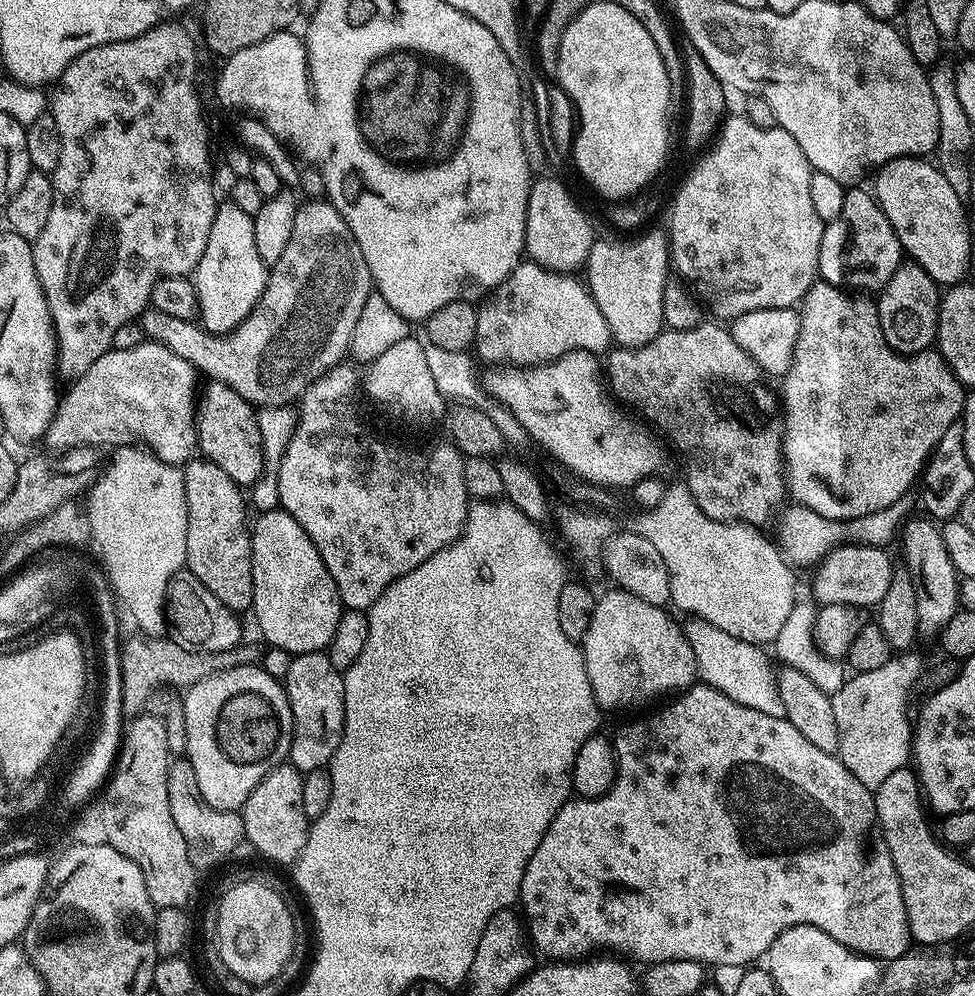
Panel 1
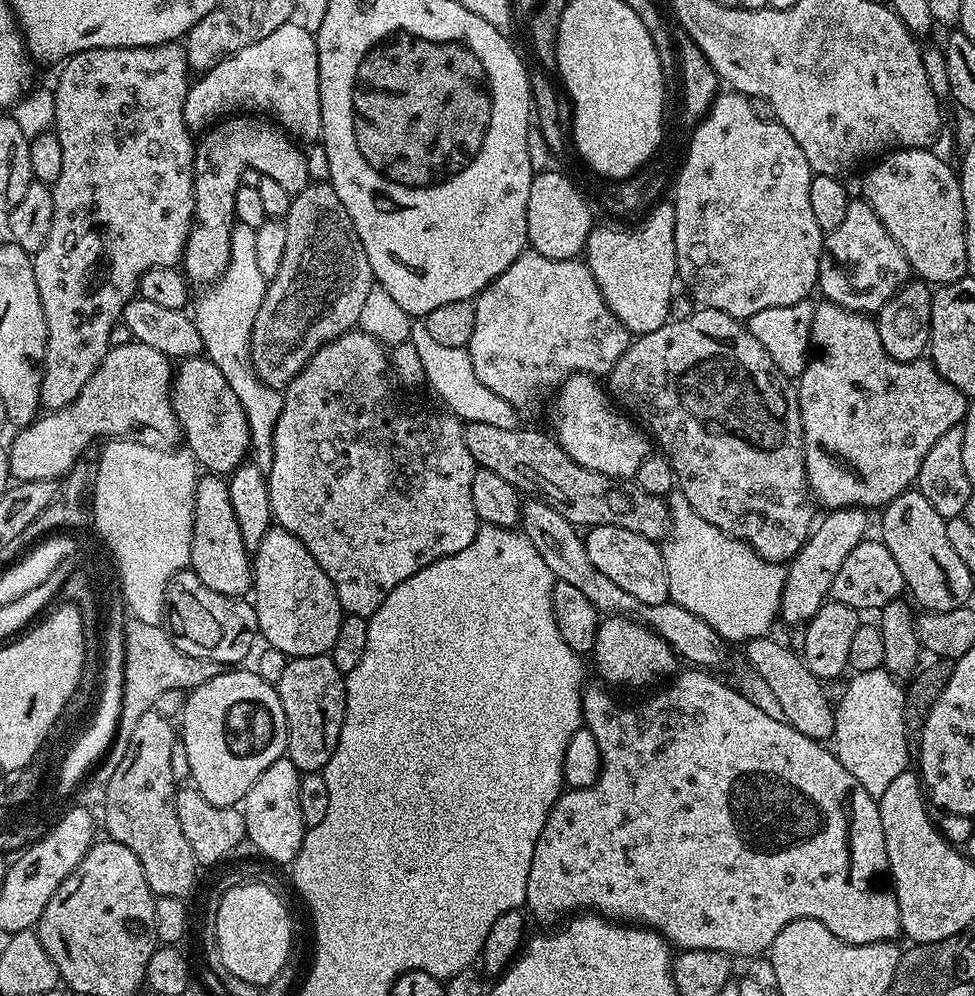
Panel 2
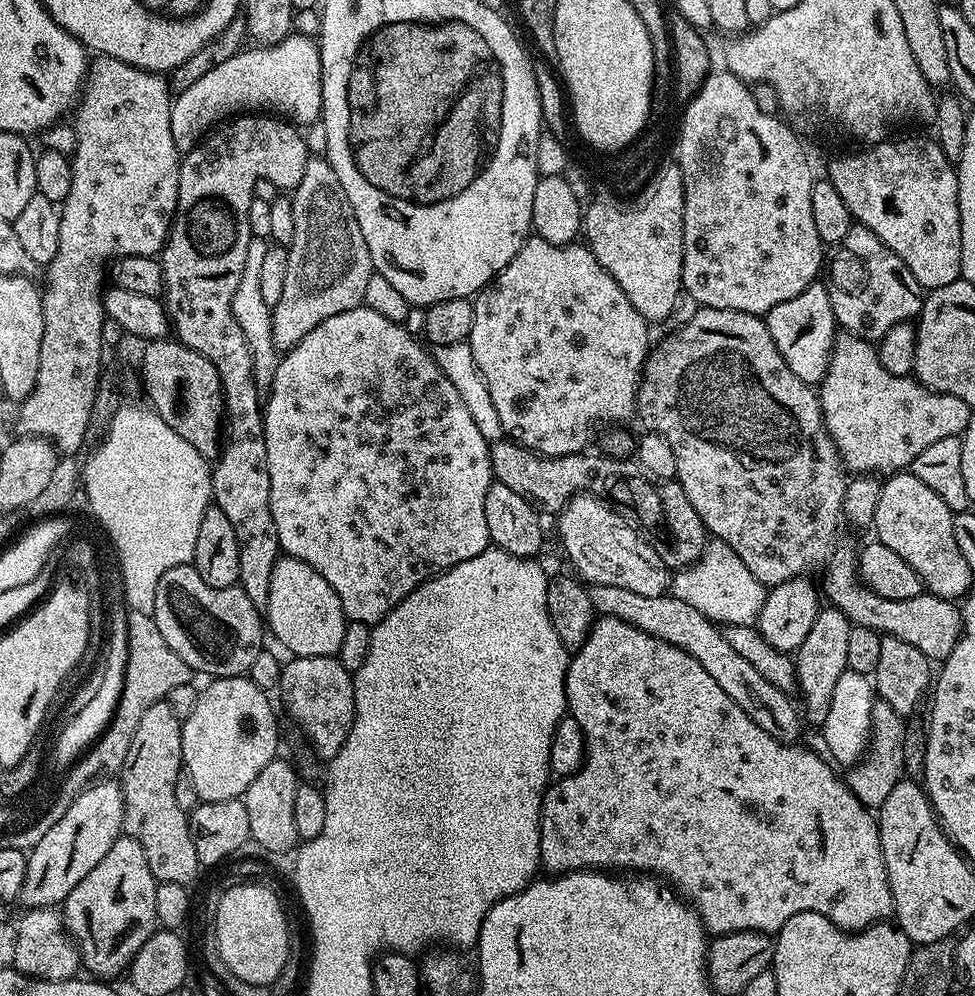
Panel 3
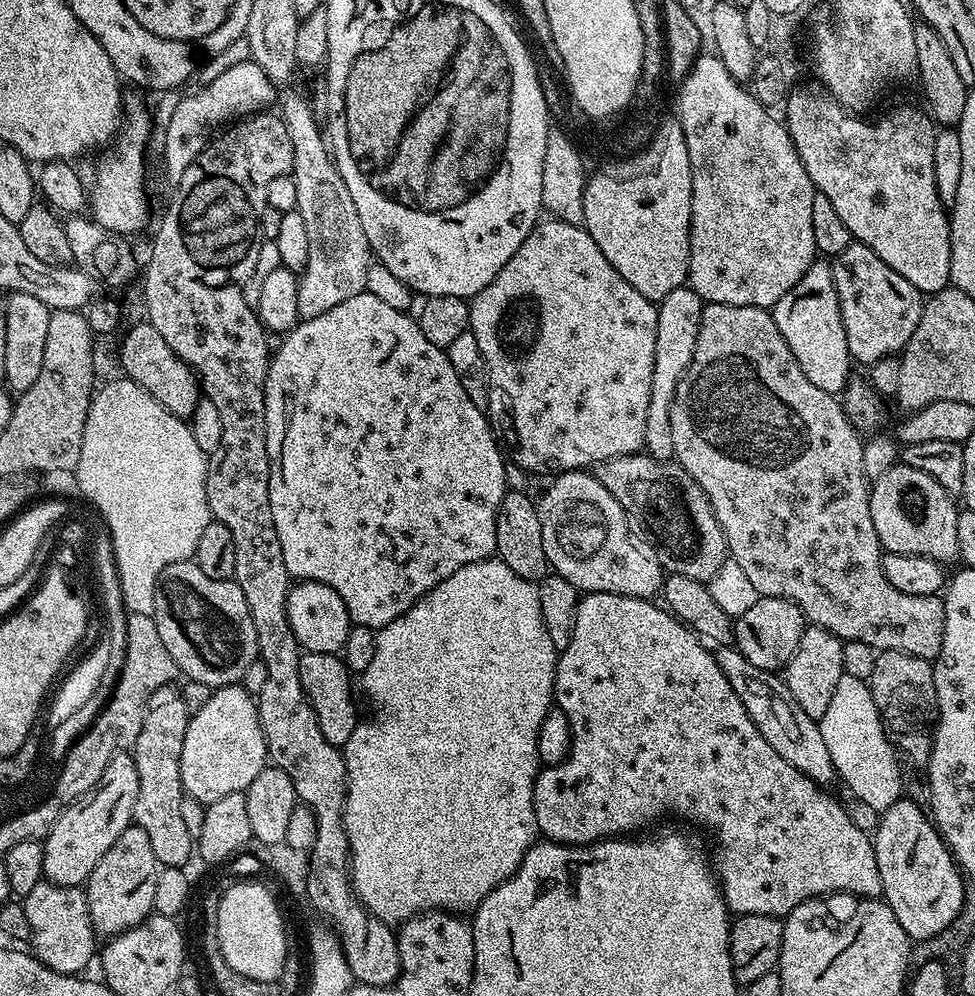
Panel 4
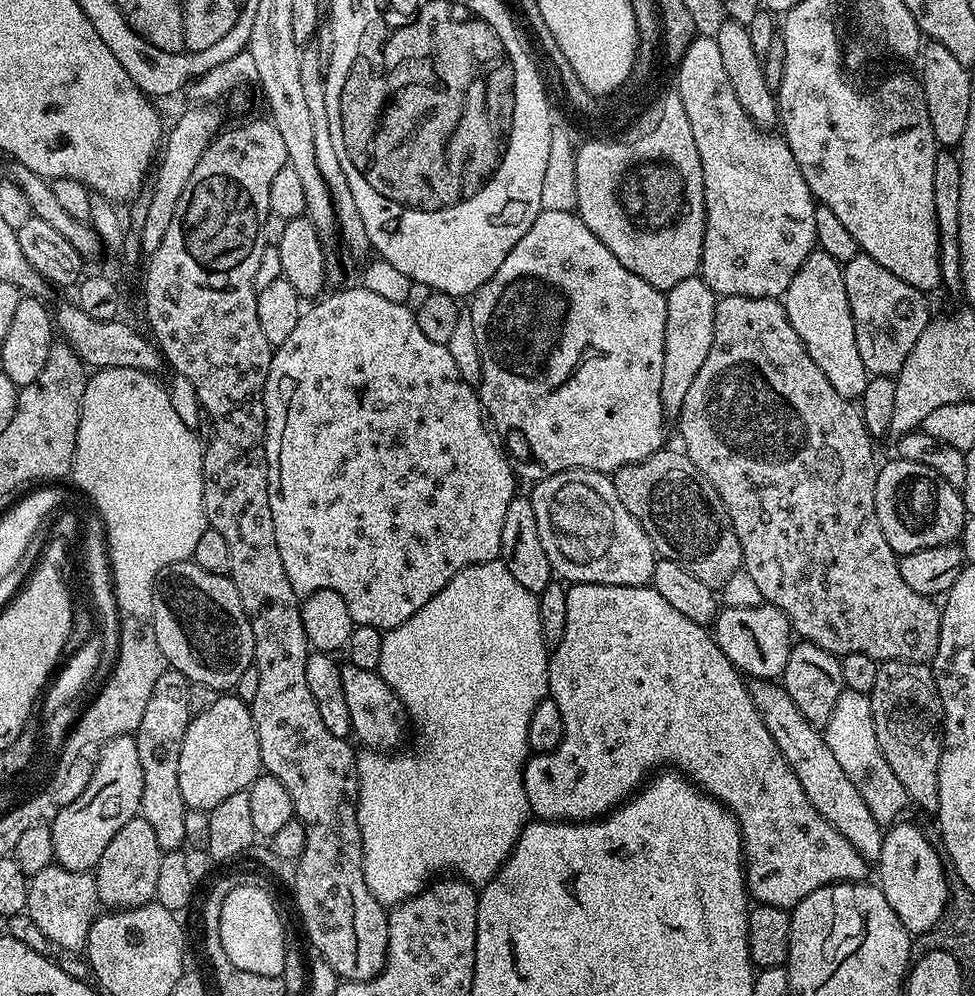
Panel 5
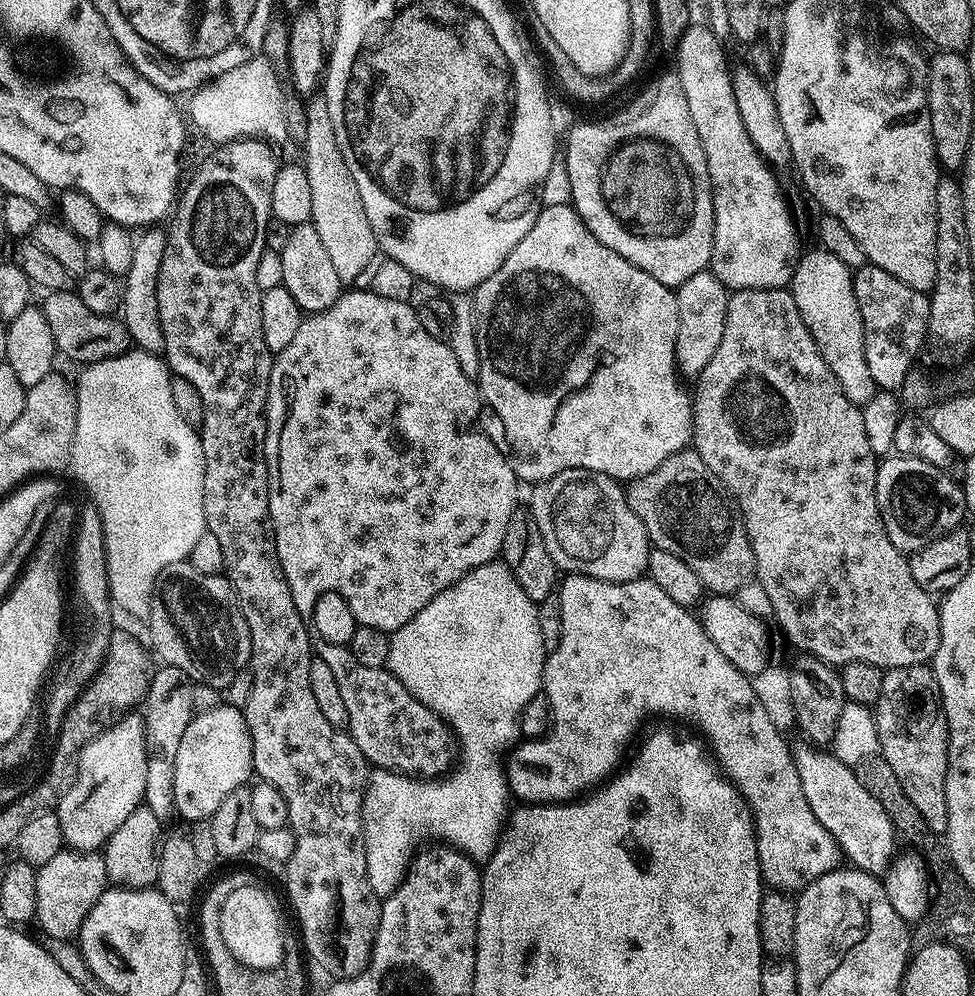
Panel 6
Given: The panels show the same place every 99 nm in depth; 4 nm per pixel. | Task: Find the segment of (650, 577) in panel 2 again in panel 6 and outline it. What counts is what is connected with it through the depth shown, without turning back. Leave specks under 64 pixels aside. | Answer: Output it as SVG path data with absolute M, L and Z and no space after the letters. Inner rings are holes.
M575 468L562 470L554 478L539 481L532 492L530 515L541 531L542 542L549 551L557 569L564 574L589 576L606 582L639 580L648 571L650 541L638 514L630 510L625 489L617 481L601 472Z

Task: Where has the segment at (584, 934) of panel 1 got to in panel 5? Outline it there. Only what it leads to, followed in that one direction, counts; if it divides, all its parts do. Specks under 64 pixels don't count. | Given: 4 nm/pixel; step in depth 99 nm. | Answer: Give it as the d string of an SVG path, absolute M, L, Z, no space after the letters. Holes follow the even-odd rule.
M572 584L567 589L567 594L565 634L555 646L548 661L548 691L550 699L556 703L558 710L562 710L564 737L554 751L529 755L528 763L524 765L524 785L528 806L539 819L587 822L609 815L645 783L649 773L671 766L675 771L687 776L712 799L719 800L740 823L740 837L744 843L744 879L748 882L748 895L756 904L769 904L791 910L798 902L802 902L802 898L806 898L806 894L824 888L827 884L860 882L867 877L864 875L870 867L869 861L832 823L822 818L822 814L818 814L810 798L806 798L806 790L802 790L802 782L798 782L794 770L790 770L786 758L772 741L770 730L766 730L748 693L745 677L739 668L733 666L730 658L722 654L722 650L716 644L715 635L705 625L695 624L690 618L678 613L652 586L635 588L605 584Z

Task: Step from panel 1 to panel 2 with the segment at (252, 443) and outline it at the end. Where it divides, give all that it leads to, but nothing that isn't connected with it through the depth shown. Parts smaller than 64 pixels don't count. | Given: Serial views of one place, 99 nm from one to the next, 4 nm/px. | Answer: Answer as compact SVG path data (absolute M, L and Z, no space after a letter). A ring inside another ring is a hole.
M187 357L179 364L173 375L171 399L183 439L186 438L187 451L205 471L213 475L231 475L250 452L245 410L229 380L208 357Z

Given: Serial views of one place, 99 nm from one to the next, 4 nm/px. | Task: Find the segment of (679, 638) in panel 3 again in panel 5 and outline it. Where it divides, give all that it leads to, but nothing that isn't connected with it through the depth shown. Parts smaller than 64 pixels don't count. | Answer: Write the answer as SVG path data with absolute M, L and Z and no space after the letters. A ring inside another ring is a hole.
M752 678L747 681L746 687L766 730L770 730L772 741L786 758L790 770L794 770L798 782L802 782L802 790L806 790L806 798L810 798L818 814L832 823L866 860L872 862L879 859L883 840L882 825L876 821L874 814L870 814L870 806L866 806L854 782L846 778L846 770L838 766L830 746L826 746L823 731L806 722L798 706L794 706L788 691L779 683Z

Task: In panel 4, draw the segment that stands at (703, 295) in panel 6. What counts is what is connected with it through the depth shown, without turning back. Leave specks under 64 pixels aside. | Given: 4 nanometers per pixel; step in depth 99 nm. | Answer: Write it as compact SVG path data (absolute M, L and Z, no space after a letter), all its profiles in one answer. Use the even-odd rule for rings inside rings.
M693 288L670 290L666 298L658 301L658 338L654 344L654 378L650 378L650 410L646 410L646 434L644 448L647 455L656 460L672 460L675 457L674 434L670 431L670 410L678 382L686 374L698 346L700 316L706 301Z

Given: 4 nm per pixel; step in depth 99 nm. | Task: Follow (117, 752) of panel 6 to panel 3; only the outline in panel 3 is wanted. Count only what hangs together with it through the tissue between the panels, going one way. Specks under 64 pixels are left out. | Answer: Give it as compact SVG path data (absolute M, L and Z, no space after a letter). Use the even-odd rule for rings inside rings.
M109 778L90 786L54 822L46 834L42 834L42 842L27 853L25 881L22 884L19 903L25 909L51 908L63 905L64 900L106 858L106 850L114 846L114 842L124 832L124 795L119 783Z

